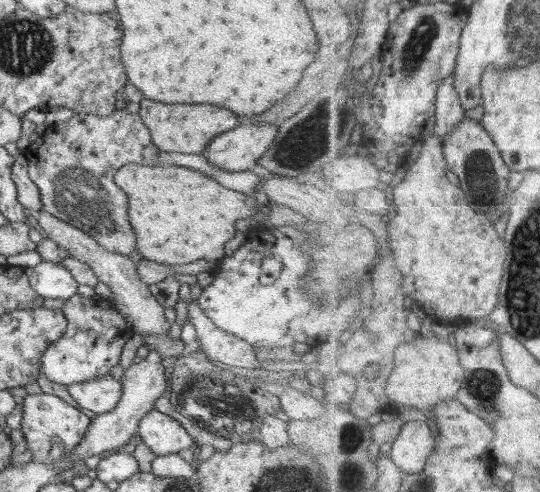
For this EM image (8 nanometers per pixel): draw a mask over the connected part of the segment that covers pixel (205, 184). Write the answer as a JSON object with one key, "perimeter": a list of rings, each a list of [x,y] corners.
{"perimeter":[[[129,162],[115,173],[114,182],[129,197],[129,222],[136,232],[137,252],[145,259],[166,265],[184,265],[199,259],[220,261],[226,243],[235,236],[237,221],[260,211],[255,195],[228,189],[199,170],[180,165],[146,166]]]}

